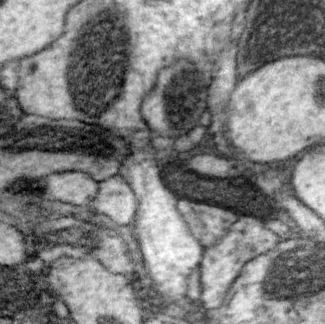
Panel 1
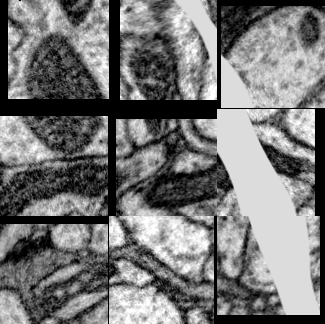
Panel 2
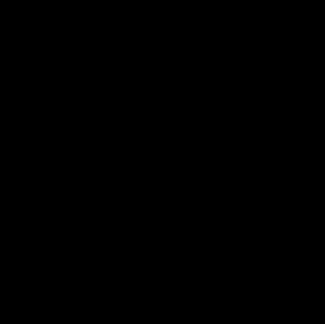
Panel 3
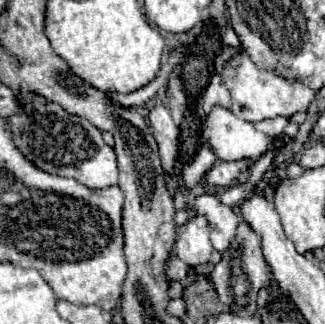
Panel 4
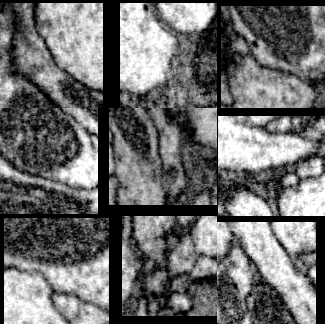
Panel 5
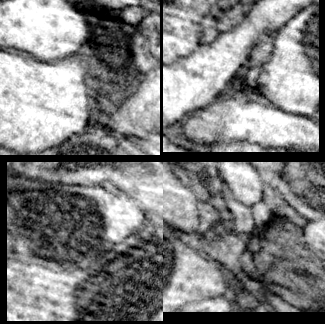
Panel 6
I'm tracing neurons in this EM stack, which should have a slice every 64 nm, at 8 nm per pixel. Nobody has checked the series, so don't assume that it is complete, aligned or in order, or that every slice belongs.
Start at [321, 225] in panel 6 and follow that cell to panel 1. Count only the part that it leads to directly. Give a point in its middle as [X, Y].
[3, 245]

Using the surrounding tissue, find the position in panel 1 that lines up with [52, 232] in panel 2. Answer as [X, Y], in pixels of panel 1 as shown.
[51, 180]

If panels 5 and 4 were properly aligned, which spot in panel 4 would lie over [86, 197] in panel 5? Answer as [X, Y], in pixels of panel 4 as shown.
[96, 199]

